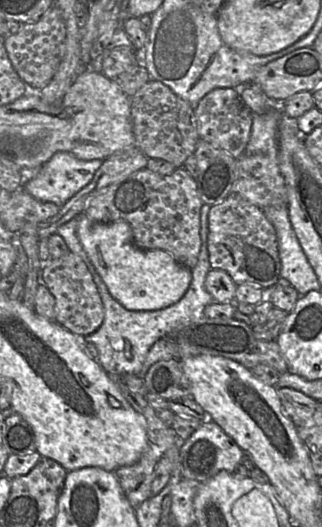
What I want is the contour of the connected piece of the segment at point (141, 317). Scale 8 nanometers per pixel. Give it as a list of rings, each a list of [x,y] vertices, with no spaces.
[[[202,204],[201,211],[200,211],[200,239],[201,239],[201,247],[200,252],[198,255],[198,261],[196,266],[192,269],[192,279],[190,285],[183,295],[183,297],[176,303],[171,306],[168,306],[163,309],[154,310],[154,311],[131,311],[124,308],[120,303],[118,303],[109,293],[106,285],[96,272],[93,264],[89,260],[86,252],[84,251],[78,236],[77,236],[77,224],[78,219],[77,217],[72,218],[68,222],[62,224],[58,227],[57,233],[64,239],[65,243],[67,244],[69,250],[79,256],[82,261],[86,264],[89,272],[92,275],[93,281],[97,287],[98,293],[100,295],[102,305],[104,308],[104,319],[101,326],[92,334],[85,336],[86,343],[93,343],[98,350],[98,363],[104,369],[104,371],[108,375],[134,375],[140,377],[140,371],[142,365],[145,361],[145,358],[151,348],[151,346],[160,338],[166,337],[171,335],[172,332],[175,330],[179,330],[184,328],[187,325],[190,325],[201,318],[205,317],[204,315],[204,308],[215,302],[213,297],[205,288],[205,278],[209,270],[211,269],[210,262],[209,262],[209,254],[208,254],[208,247],[207,247],[207,237],[208,237],[208,214],[210,211],[211,206],[208,204]]]

